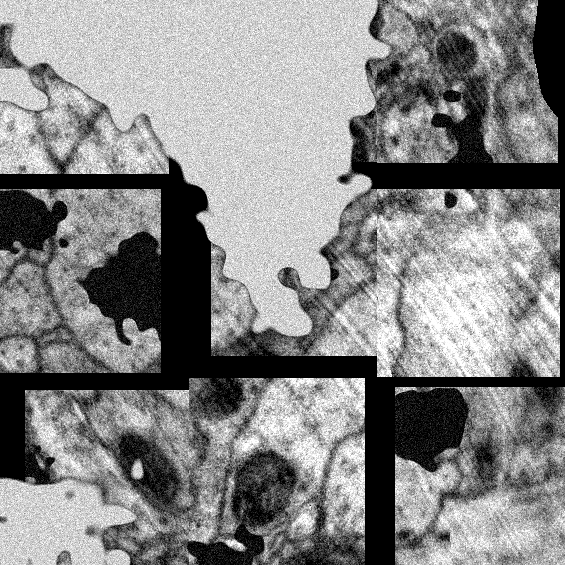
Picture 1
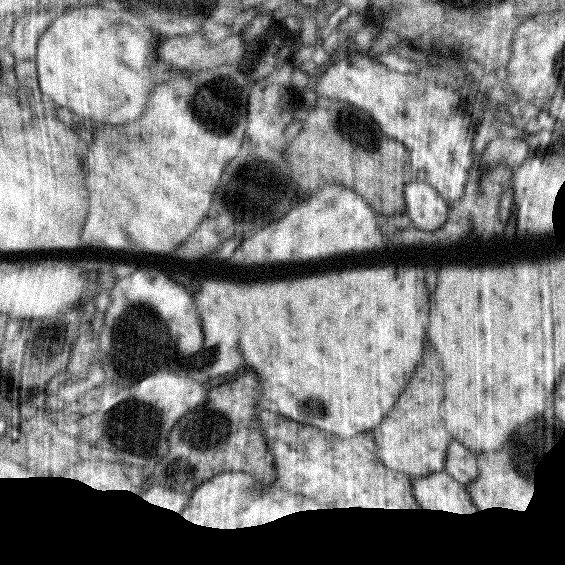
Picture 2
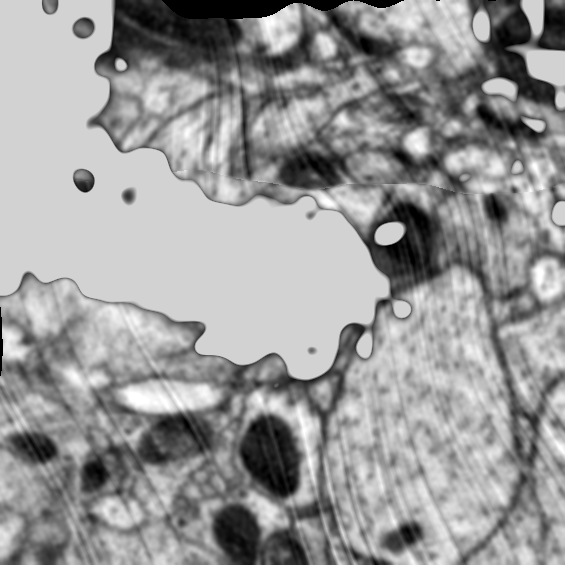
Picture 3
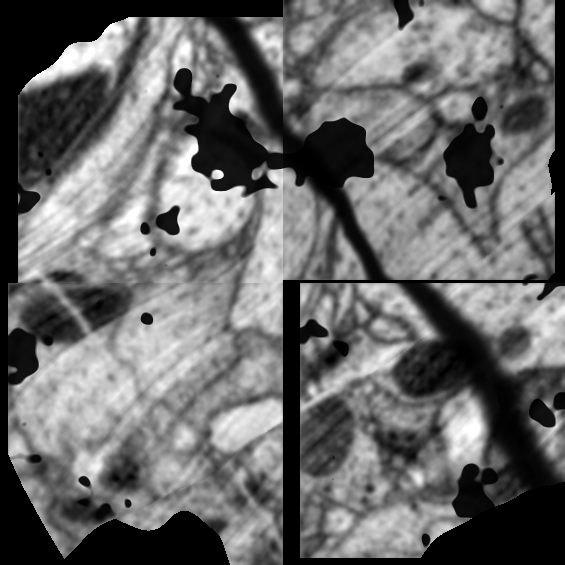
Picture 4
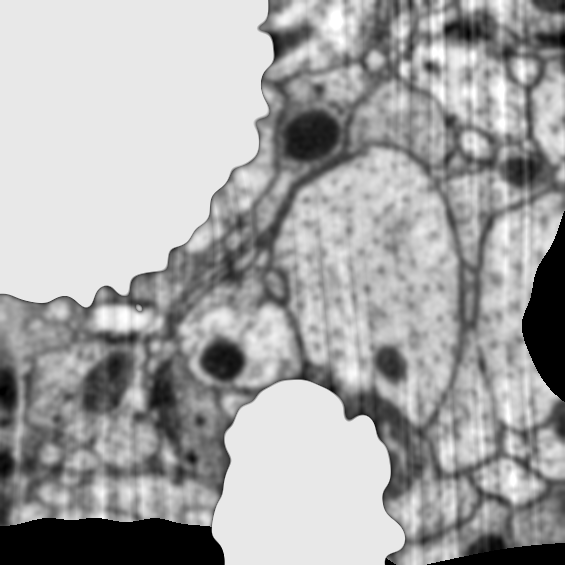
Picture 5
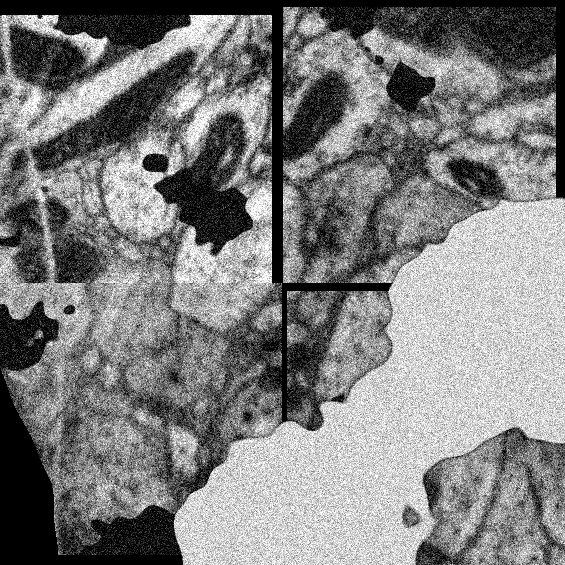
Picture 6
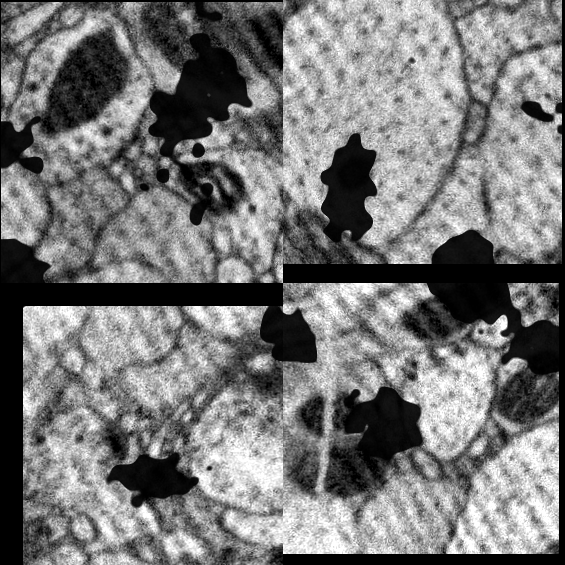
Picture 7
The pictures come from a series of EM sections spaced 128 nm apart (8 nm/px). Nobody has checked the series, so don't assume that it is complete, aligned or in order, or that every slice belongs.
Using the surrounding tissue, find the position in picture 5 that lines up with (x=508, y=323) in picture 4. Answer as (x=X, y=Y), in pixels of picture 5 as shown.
(x=386, y=344)

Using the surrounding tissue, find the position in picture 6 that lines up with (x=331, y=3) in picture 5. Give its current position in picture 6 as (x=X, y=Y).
(x=337, y=96)

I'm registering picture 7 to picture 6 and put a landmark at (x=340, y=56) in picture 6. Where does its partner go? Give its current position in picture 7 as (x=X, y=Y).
(x=104, y=47)

